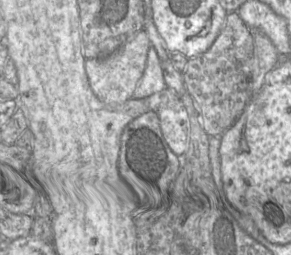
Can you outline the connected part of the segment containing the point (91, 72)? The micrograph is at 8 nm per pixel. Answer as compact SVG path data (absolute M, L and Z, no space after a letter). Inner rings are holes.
M145 30L138 31L115 52L105 58L85 59L85 72L95 96L110 106L123 104L133 98L134 90L146 67L151 42Z

